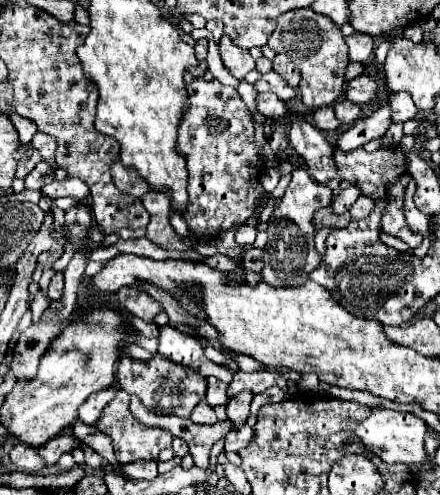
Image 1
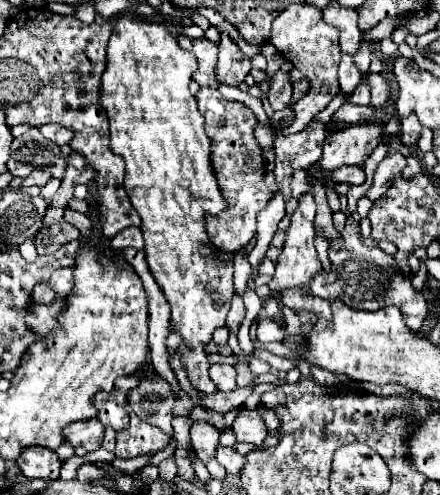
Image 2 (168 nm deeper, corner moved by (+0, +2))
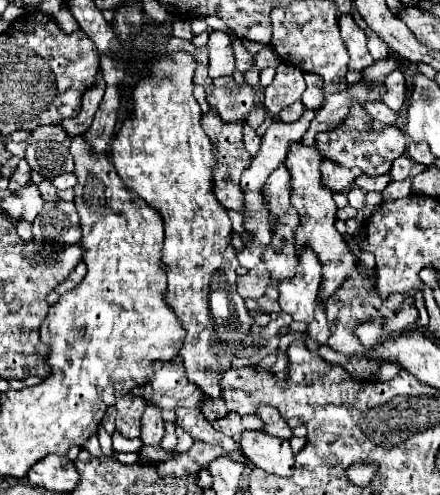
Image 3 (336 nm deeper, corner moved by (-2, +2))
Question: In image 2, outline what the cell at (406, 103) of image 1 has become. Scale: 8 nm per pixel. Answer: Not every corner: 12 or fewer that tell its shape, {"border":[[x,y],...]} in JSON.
{"border":[[416,116],[402,120],[400,140],[406,146],[418,144],[422,126]]}

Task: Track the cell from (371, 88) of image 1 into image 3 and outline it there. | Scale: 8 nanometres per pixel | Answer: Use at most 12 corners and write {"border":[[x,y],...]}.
{"border":[[390,72],[382,102],[398,112],[406,98],[404,74]]}

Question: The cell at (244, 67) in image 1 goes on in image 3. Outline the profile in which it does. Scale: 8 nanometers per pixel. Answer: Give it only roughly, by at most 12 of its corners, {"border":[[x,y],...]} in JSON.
{"border":[[226,32],[208,40],[210,78],[236,70],[232,40]]}

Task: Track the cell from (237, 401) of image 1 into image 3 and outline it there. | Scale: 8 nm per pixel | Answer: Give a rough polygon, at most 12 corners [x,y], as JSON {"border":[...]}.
{"border":[[244,430],[244,456],[258,468],[290,476],[288,440],[264,430]]}

